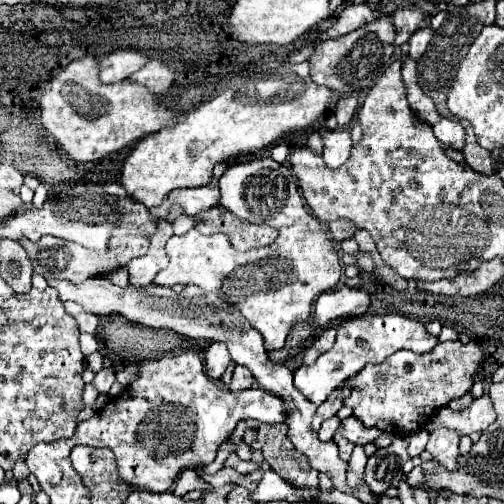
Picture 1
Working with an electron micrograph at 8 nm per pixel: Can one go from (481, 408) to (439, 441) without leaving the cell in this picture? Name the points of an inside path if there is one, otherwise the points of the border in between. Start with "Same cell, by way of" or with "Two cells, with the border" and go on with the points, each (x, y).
Two cells, with the border (429, 434), (432, 434), (434, 431), (437, 431), (442, 427), (445, 427), (456, 431), (456, 433), (459, 433), (461, 436)

